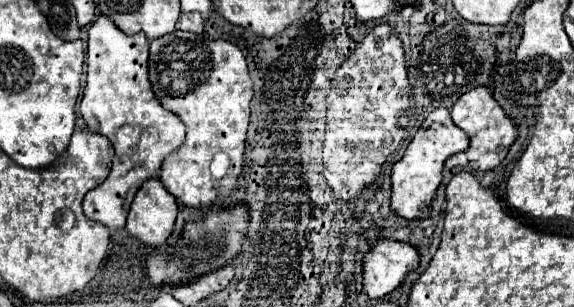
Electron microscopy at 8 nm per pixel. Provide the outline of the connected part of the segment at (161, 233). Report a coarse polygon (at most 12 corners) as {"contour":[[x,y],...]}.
{"contour":[[145,180],[129,208],[127,230],[147,246],[171,236],[175,198]]}

